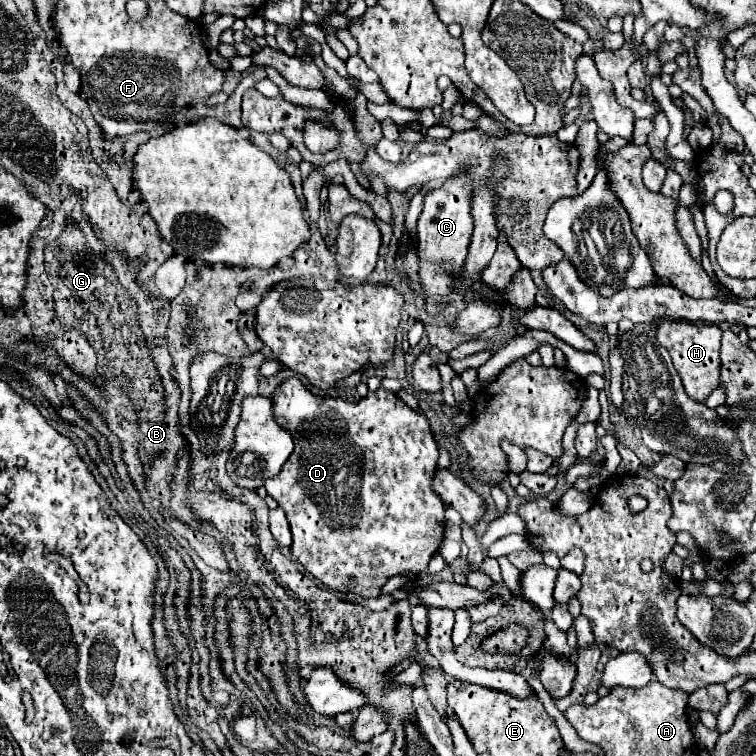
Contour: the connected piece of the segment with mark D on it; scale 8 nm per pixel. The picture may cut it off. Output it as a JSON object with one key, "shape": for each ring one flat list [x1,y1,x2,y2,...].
{"shape":[[291,377,291,379,283,381,275,389,275,393,271,395,271,401,273,401,273,417,275,417,275,421,283,429,287,429,293,435,293,441,295,441,295,451,291,453,289,461,283,465,283,469,275,477,265,481,267,493,287,513,287,519,289,519,289,525,291,525,291,533,293,533,291,557,297,563,301,563,305,567,305,571,309,571,315,579,319,579,327,587,337,589,337,591,359,593,363,597,379,597,379,589,393,575,399,575,403,571,415,571,415,573,427,571,427,565,429,565,431,557,441,547,443,531,445,531,445,519,443,519,445,505,441,505,441,499,429,487,429,477,433,477,433,469,437,469,439,447,437,447,437,443,435,443,433,435,431,435,431,427,429,427,427,419,419,411,415,411,407,403,403,403,395,393,385,391,385,389,377,389,375,393,369,393,361,401,349,403,349,401,343,401,343,399,321,399,321,397,313,395,307,387,303,387,297,377]]}

